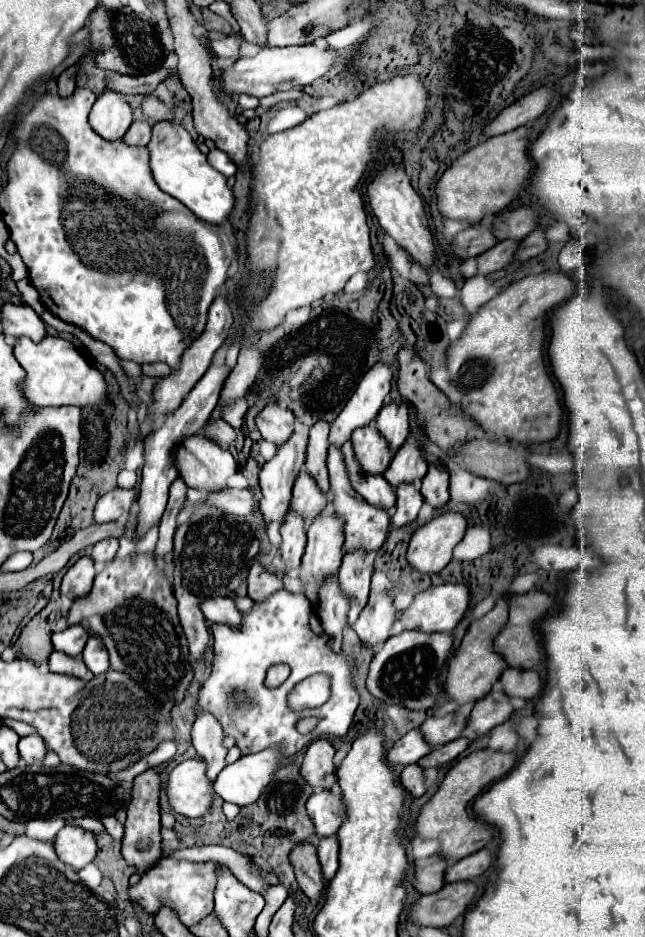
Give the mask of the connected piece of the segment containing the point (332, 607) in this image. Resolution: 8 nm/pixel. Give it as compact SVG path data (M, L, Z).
M328 576L320 590L318 590L318 598L320 598L320 624L324 628L324 632L330 636L328 646L334 652L340 652L342 646L342 628L346 624L346 614L350 608L350 600L346 598L346 594L340 590L338 578L336 576Z

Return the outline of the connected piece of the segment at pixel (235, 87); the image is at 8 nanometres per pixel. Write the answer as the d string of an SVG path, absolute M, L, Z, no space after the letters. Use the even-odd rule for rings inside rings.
M288 46L288 48L262 48L252 58L240 58L230 68L222 72L222 90L230 94L252 94L252 96L270 96L274 92L286 92L296 86L312 84L314 80L330 74L340 54L332 48L316 48L316 46Z

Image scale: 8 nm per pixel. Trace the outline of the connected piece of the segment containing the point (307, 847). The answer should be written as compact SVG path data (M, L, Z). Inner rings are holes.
M300 844L290 852L290 860L296 872L300 890L312 900L312 904L318 904L326 882L320 870L320 862L316 858L316 848L312 844Z

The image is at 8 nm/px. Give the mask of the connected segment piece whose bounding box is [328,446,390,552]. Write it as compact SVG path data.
M330 446L328 448L328 472L330 472L330 488L334 492L334 508L336 508L336 514L340 518L344 518L346 526L344 526L344 536L346 536L346 542L344 542L344 552L350 552L350 550L378 550L386 538L388 538L388 532L390 532L390 516L384 508L380 506L372 506L368 502L364 502L364 498L360 498L360 494L356 494L356 490L352 490L352 482L348 478L348 470L344 466L344 456L340 454L340 446Z

